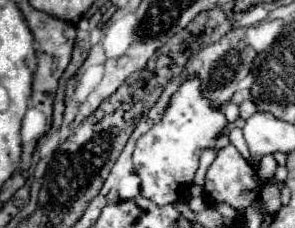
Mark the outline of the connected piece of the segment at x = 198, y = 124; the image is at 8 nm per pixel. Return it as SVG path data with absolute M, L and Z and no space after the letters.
M197 77L185 81L173 93L163 119L137 141L133 165L135 173L141 177L143 195L157 205L175 203L183 199L189 185L193 183L201 153L215 145L217 133L225 125L227 125L225 115L221 115L215 107L211 107L211 103L205 97L201 97Z

